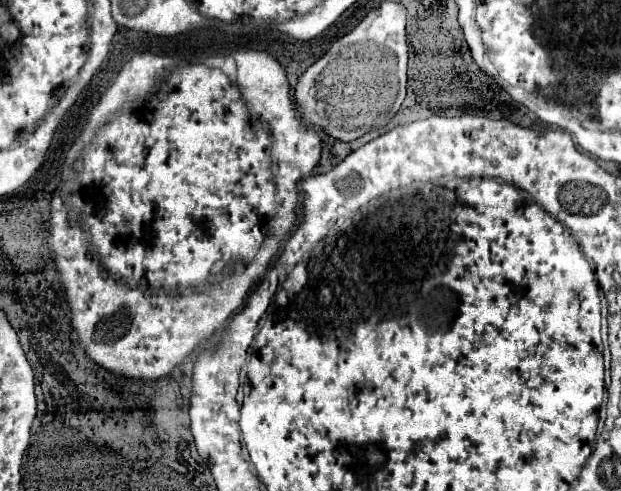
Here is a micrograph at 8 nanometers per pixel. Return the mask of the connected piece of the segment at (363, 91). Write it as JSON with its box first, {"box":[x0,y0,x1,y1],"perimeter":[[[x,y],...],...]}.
{"box":[294,1,408,141],"perimeter":[[[384,1],[378,9],[372,9],[348,35],[344,35],[342,39],[338,39],[312,67],[308,67],[308,71],[298,79],[296,91],[294,91],[294,99],[298,103],[298,109],[302,111],[302,117],[308,121],[308,125],[318,127],[322,131],[326,131],[330,137],[338,139],[338,141],[354,141],[358,137],[362,137],[364,133],[368,133],[372,127],[384,127],[390,123],[390,119],[396,115],[396,111],[400,109],[404,97],[406,97],[406,63],[408,63],[408,45],[406,45],[406,9],[394,1]]]}

